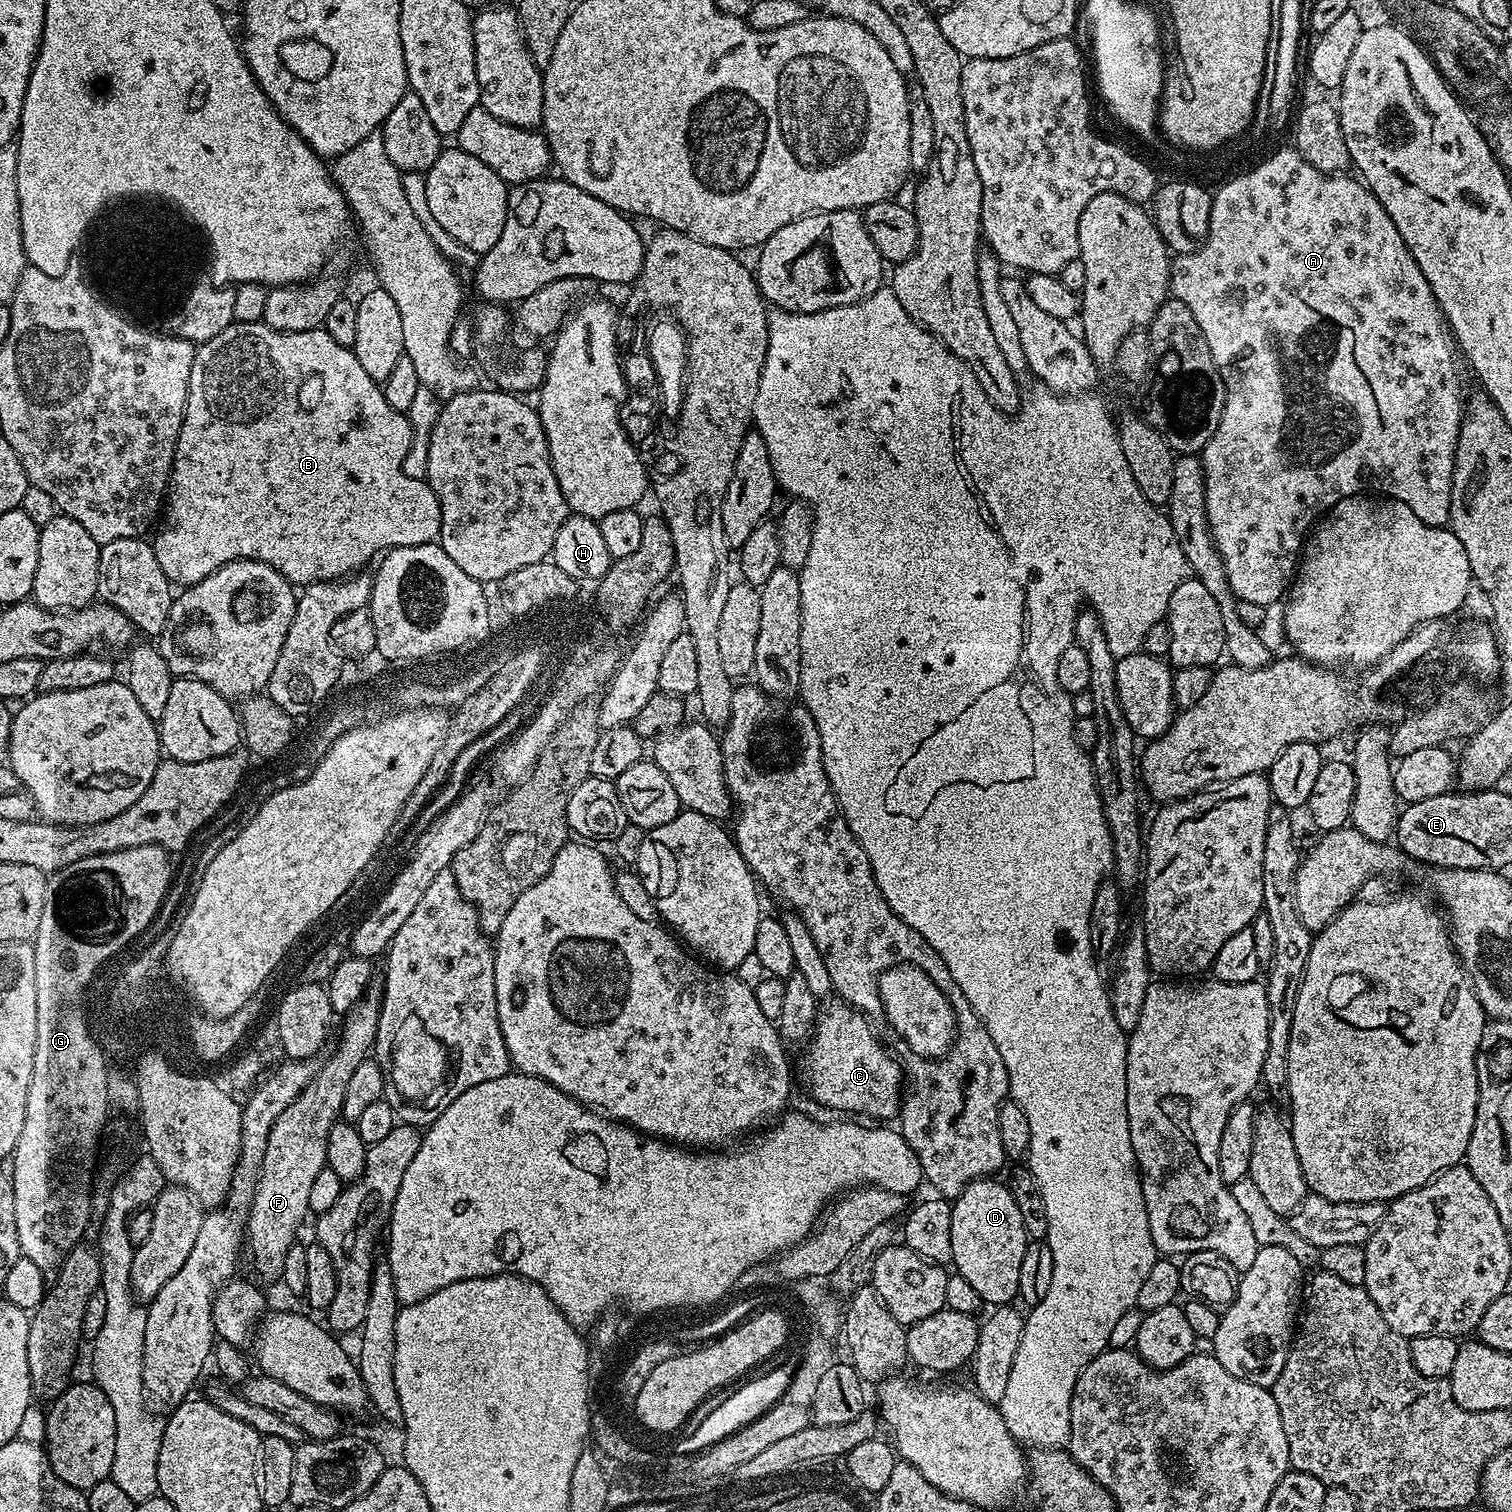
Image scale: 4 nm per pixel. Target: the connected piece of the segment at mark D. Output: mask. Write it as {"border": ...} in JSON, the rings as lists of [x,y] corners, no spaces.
{"border":[[[996,1178],[976,1180],[951,1201],[951,1267],[978,1290],[981,1301],[988,1306],[1008,1306],[1019,1297],[1018,1273],[1022,1271],[1022,1257],[1030,1243],[1011,1187],[998,1181]]]}

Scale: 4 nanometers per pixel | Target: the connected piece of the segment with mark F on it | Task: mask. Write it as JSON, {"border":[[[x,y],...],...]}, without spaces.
{"border":[[[379,983],[368,985],[364,997],[346,1013],[340,1041],[328,1061],[313,1071],[312,1080],[304,1087],[302,1094],[298,1094],[298,1098],[294,1098],[294,1102],[290,1102],[290,1106],[278,1114],[270,1130],[246,1229],[246,1248],[252,1251],[252,1264],[257,1274],[268,1280],[275,1281],[279,1277],[286,1262],[286,1250],[297,1243],[299,1236],[296,1235],[304,1219],[309,1219],[310,1190],[314,1190],[314,1181],[328,1162],[326,1138],[330,1138],[330,1130],[341,1119],[346,1086],[350,1086],[354,1070],[358,1070],[358,1065],[369,1059],[375,1049],[383,998],[384,989]]]}

